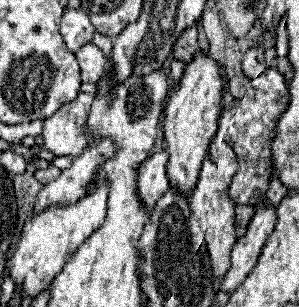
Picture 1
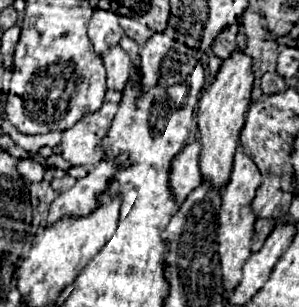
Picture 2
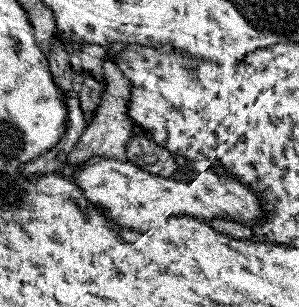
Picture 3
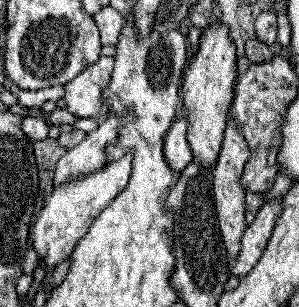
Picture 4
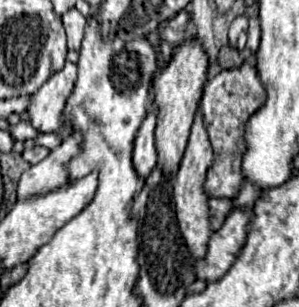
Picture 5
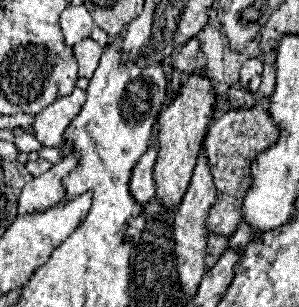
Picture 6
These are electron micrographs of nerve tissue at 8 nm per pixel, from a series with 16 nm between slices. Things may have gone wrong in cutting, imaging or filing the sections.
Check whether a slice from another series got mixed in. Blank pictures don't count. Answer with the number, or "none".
3

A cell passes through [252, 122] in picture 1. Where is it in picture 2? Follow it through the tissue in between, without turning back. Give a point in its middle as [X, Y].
[270, 122]

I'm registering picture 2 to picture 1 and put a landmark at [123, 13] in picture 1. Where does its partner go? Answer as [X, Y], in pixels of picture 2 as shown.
[151, 21]

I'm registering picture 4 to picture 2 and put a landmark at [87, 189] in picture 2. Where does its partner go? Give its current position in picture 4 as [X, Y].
[98, 142]

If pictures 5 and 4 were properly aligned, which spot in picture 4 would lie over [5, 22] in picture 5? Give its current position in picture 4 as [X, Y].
[30, 26]

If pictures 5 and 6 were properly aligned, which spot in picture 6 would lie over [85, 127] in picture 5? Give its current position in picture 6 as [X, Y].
[85, 147]

